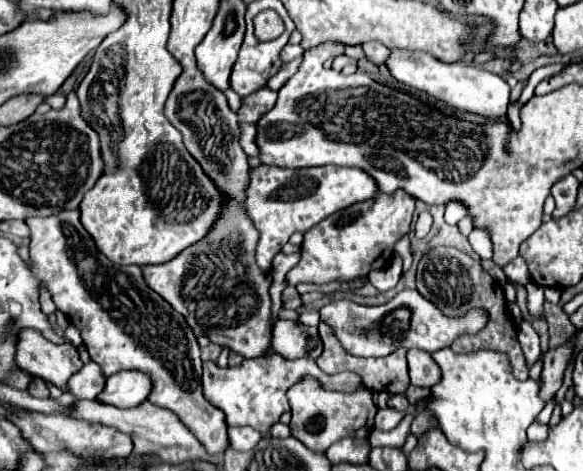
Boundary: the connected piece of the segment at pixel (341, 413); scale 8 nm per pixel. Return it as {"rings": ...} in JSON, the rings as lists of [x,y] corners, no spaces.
{"rings":[[[305,378],[297,386],[293,386],[287,392],[289,404],[291,404],[291,434],[301,440],[309,450],[325,452],[331,444],[335,444],[341,438],[367,438],[373,430],[373,418],[377,414],[377,406],[373,404],[371,392],[359,390],[357,394],[341,394],[341,392],[329,392],[323,390],[315,378]]]}

